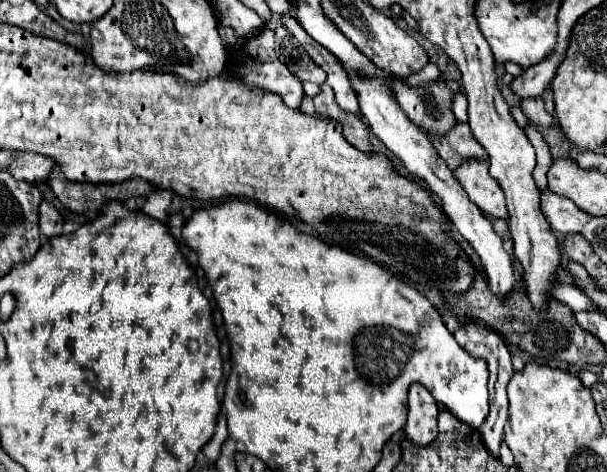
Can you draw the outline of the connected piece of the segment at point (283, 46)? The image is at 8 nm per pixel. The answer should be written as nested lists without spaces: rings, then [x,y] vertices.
[[[279,26],[275,30],[277,38],[275,38],[275,50],[277,56],[281,58],[281,62],[285,62],[285,66],[289,66],[289,70],[301,80],[309,80],[315,84],[323,84],[325,82],[325,72],[309,58],[309,54],[305,52],[305,48],[293,38],[293,34],[289,34],[289,30],[285,30],[283,26]]]

